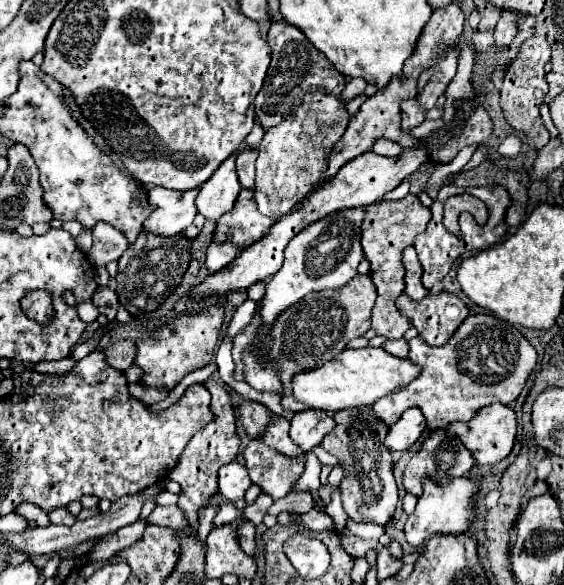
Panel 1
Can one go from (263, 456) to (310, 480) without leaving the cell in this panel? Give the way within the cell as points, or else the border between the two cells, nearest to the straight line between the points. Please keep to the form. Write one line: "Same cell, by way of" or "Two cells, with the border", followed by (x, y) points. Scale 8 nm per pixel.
Two cells, with the border (291, 492), (293, 485), (299, 480), (299, 478), (303, 474), (303, 471), (305, 469), (305, 457)

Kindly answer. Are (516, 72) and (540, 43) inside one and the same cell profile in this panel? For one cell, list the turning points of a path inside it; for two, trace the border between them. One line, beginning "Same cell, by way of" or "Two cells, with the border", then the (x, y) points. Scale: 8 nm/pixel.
Same cell, by way of (533, 61)

